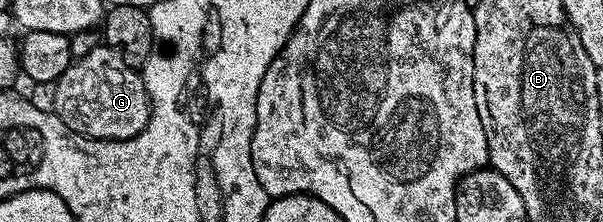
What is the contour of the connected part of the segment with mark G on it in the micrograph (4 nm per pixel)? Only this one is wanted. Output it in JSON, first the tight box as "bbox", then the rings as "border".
{"bbox":[54,43,152,141],"border":[[[107,43],[94,47],[84,58],[73,60],[72,66],[54,82],[54,111],[73,133],[92,137],[95,141],[125,141],[148,126],[152,101],[143,76],[127,65],[122,55]]]}

